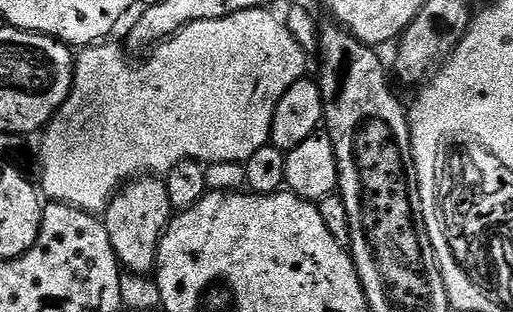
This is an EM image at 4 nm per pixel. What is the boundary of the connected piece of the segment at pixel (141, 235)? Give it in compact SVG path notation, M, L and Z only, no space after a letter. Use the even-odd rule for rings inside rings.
M147 174L131 179L114 193L104 223L119 265L135 276L150 276L158 262L158 243L172 219L168 190L161 179Z

